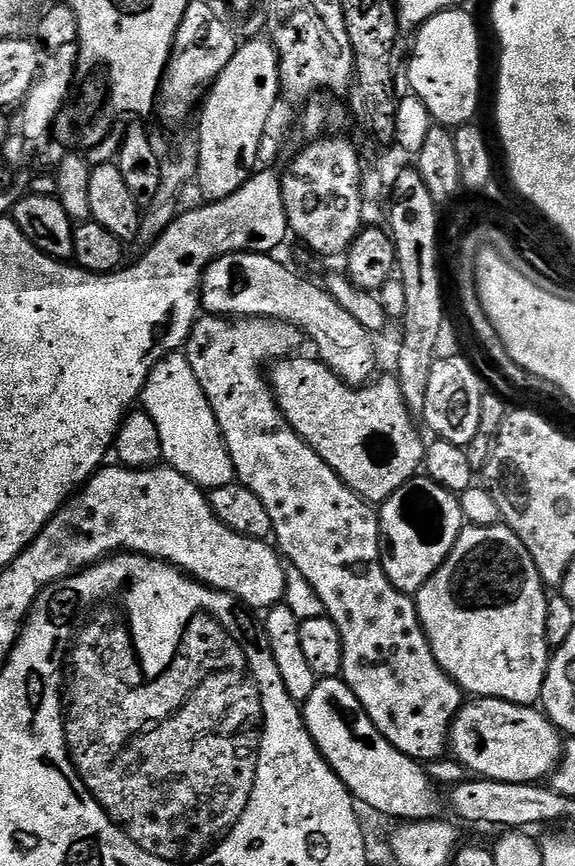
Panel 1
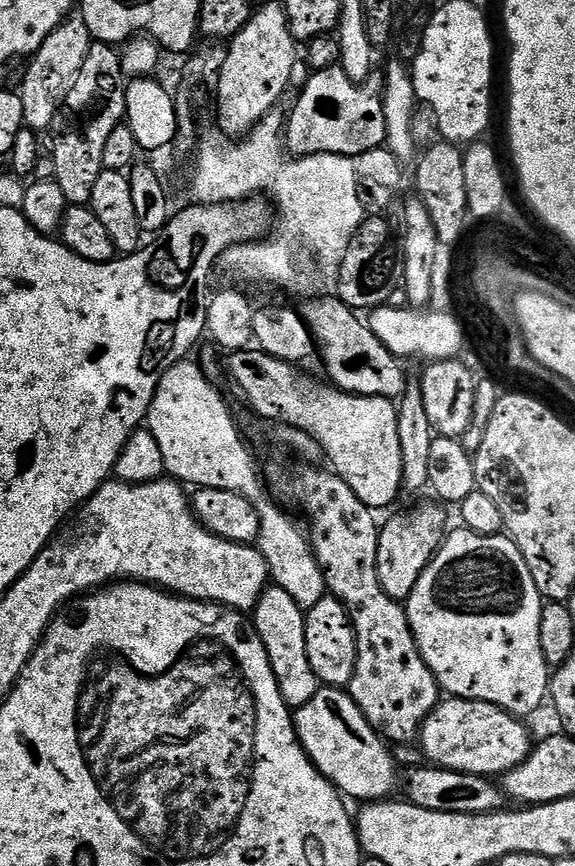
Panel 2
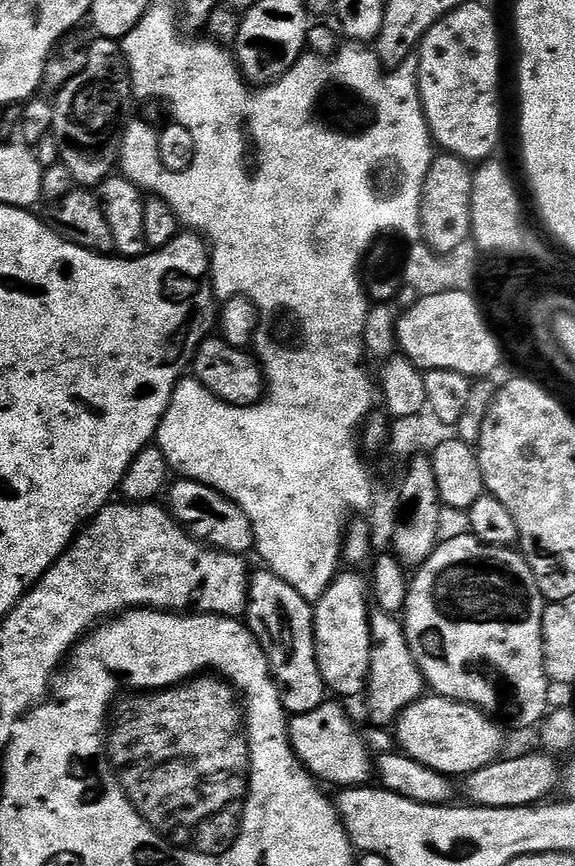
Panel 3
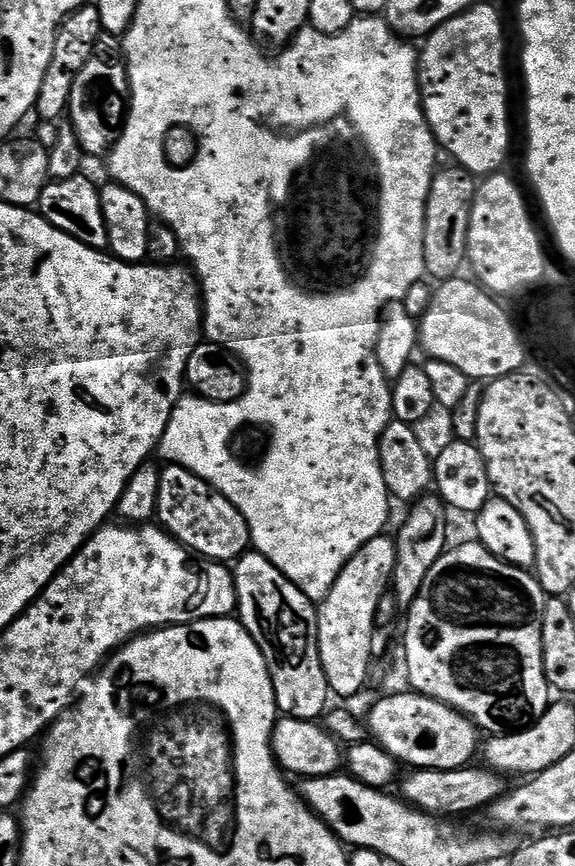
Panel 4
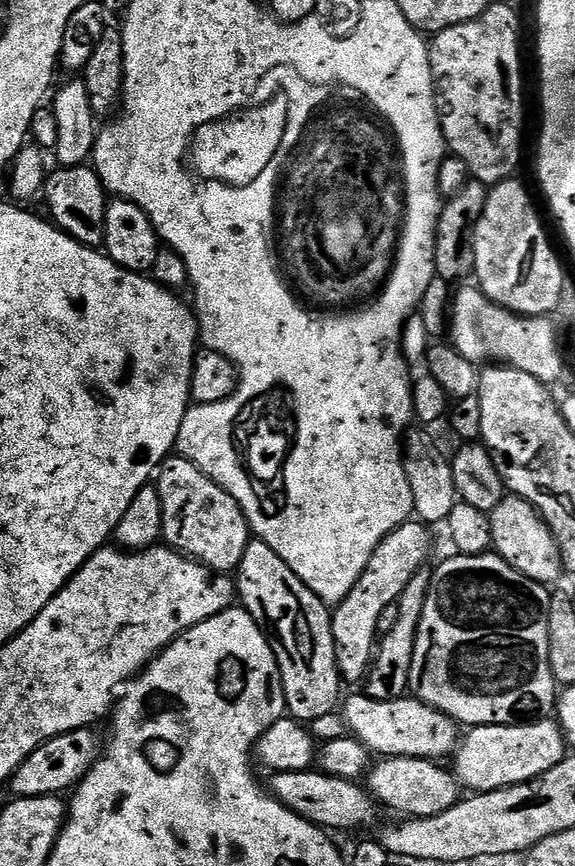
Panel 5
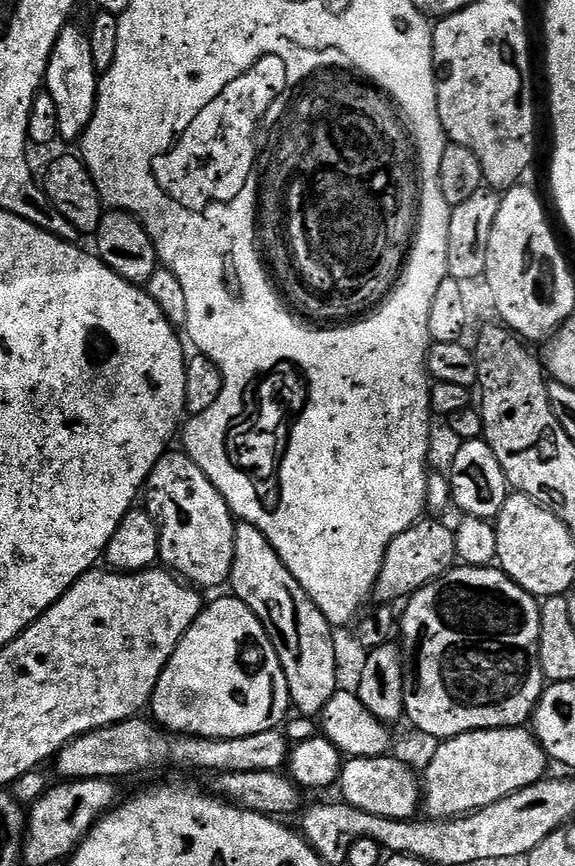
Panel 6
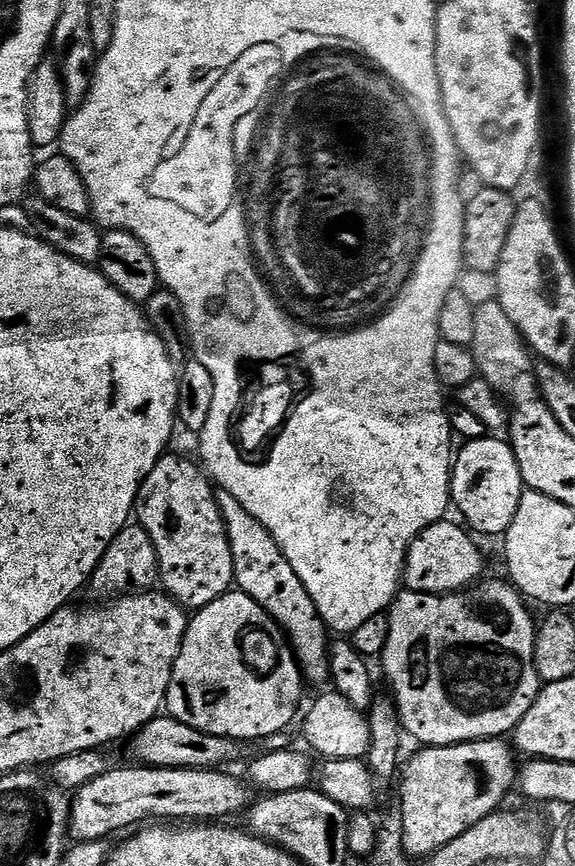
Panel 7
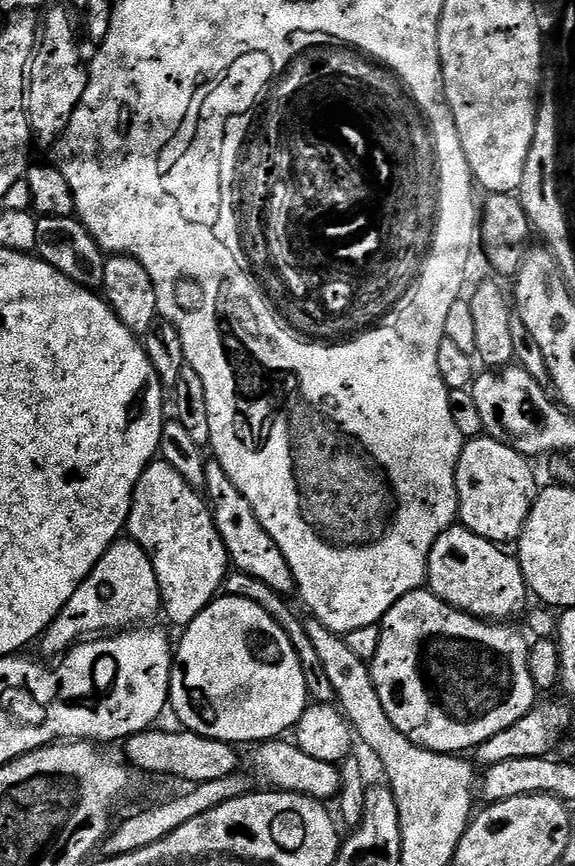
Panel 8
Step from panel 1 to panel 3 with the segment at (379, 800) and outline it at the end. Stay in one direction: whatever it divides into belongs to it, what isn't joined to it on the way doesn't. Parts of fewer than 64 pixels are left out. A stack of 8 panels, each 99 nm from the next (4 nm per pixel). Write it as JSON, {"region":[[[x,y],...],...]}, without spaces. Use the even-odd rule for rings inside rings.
{"region":[[[325,702],[306,714],[289,719],[288,739],[292,742],[292,749],[296,751],[296,757],[304,763],[309,773],[325,785],[367,785],[374,776],[373,757],[368,757],[368,748],[364,745],[359,730],[352,725],[351,718],[344,713],[344,708],[340,705],[343,703],[332,703],[336,704]]]}

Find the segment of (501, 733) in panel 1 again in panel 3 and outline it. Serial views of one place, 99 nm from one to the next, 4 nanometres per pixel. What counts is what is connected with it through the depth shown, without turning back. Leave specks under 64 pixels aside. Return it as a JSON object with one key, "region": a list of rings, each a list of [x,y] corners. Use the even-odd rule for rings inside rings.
{"region":[[[425,694],[401,714],[394,731],[404,755],[438,770],[443,776],[463,778],[474,770],[482,770],[482,766],[501,755],[499,726],[489,713],[472,704]]]}

